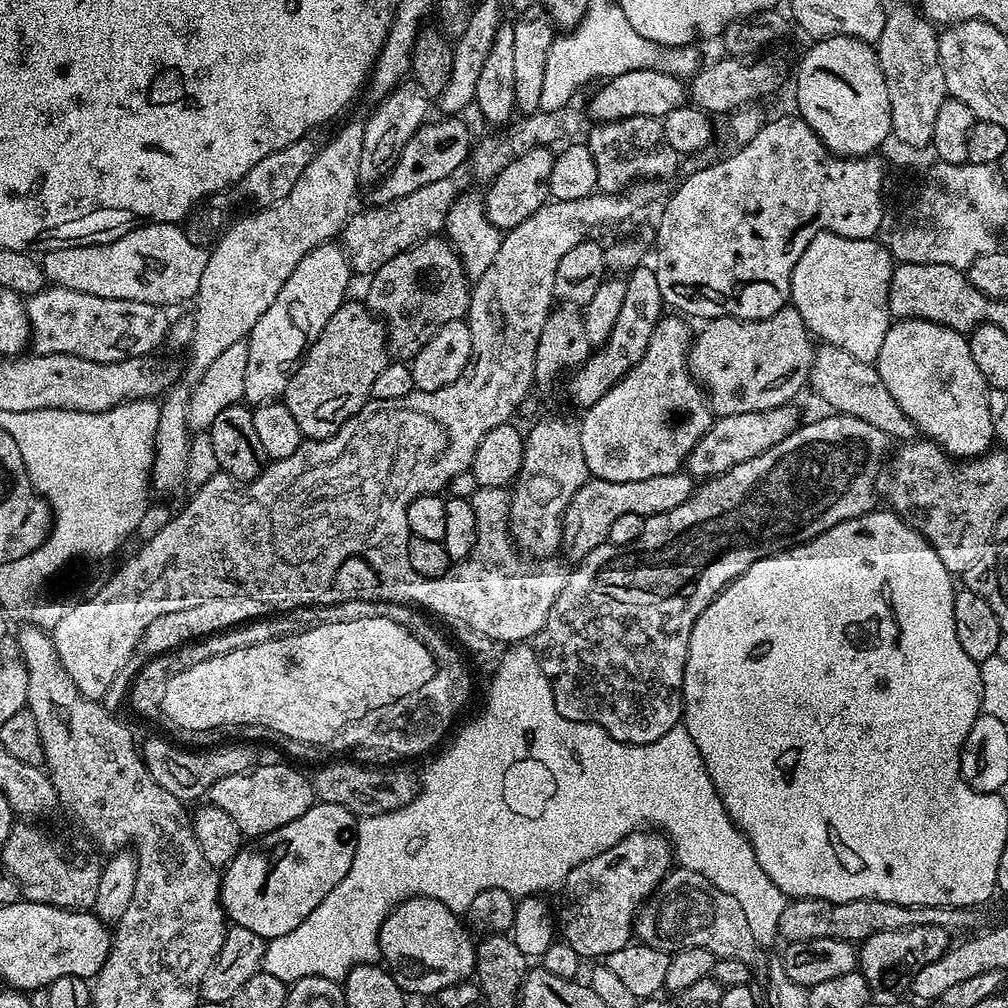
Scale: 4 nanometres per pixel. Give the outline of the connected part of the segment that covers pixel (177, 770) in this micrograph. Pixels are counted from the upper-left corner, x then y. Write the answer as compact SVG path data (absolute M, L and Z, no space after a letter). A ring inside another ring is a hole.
M156 734L152 738L156 744L148 748L148 758L144 761L149 774L158 782L158 786L162 786L162 790L170 790L174 798L185 802L199 801L208 793L210 786L218 782L218 778L249 771L258 760L255 752L257 749L247 742L224 742L220 744L221 748L208 748L205 752L183 752L163 735Z

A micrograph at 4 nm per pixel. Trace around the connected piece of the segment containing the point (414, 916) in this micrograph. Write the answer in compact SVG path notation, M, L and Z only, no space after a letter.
M411 896L387 916L380 927L380 954L383 963L390 969L394 982L405 993L417 992L420 996L431 997L442 986L454 986L454 982L469 979L476 971L476 946L473 937L468 937L465 921L451 912L442 902L425 896Z

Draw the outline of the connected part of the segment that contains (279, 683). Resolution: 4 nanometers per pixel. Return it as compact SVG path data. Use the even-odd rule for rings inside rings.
M360 616L357 620L336 620L333 624L317 624L316 622L292 636L282 636L277 640L264 642L262 645L233 650L225 656L209 658L180 674L175 674L170 678L170 682L166 683L161 710L164 720L173 720L178 727L185 728L188 732L208 732L211 728L221 730L228 724L262 723L266 727L278 730L288 742L297 740L300 744L315 746L320 740L328 740L328 736L332 736L332 732L336 732L336 728L345 724L347 719L369 713L370 710L377 709L379 705L385 704L390 699L412 691L412 688L416 688L416 684L428 680L428 672L432 672L432 660L428 660L428 652L424 652L424 648L420 648L420 644L416 644L416 640L412 640L408 632L404 632L404 622L399 619L391 620L388 616Z

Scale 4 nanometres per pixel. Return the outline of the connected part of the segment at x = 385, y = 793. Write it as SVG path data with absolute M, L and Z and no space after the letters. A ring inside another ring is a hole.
M336 758L319 765L316 776L311 777L315 799L322 804L333 804L350 810L352 815L377 816L398 810L415 798L418 780L408 772L387 772L384 768L367 768L364 764L351 764L348 758Z

